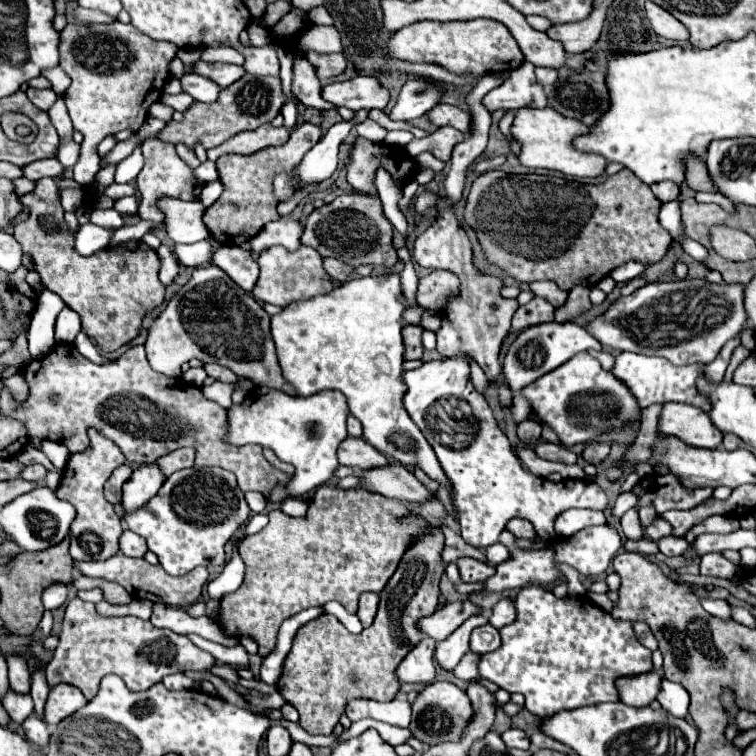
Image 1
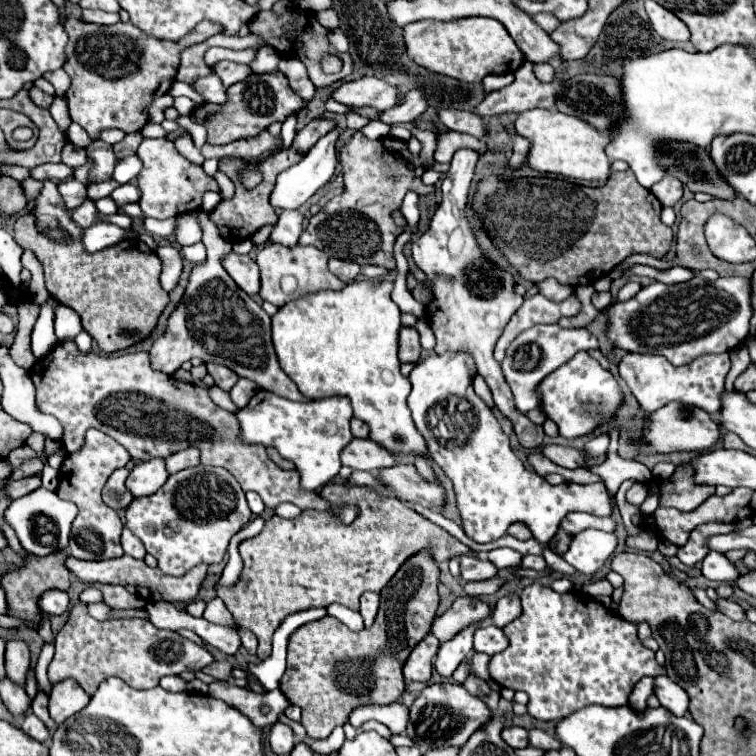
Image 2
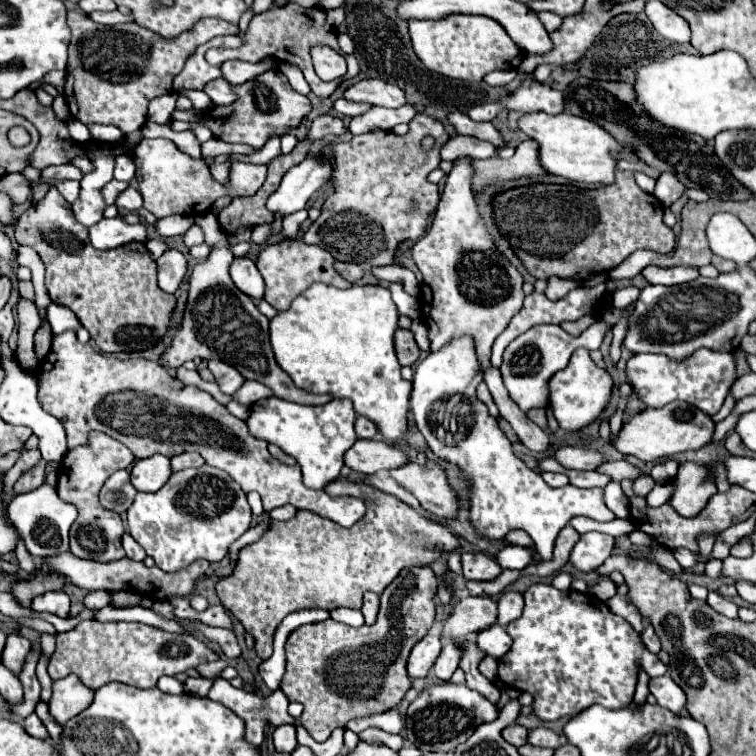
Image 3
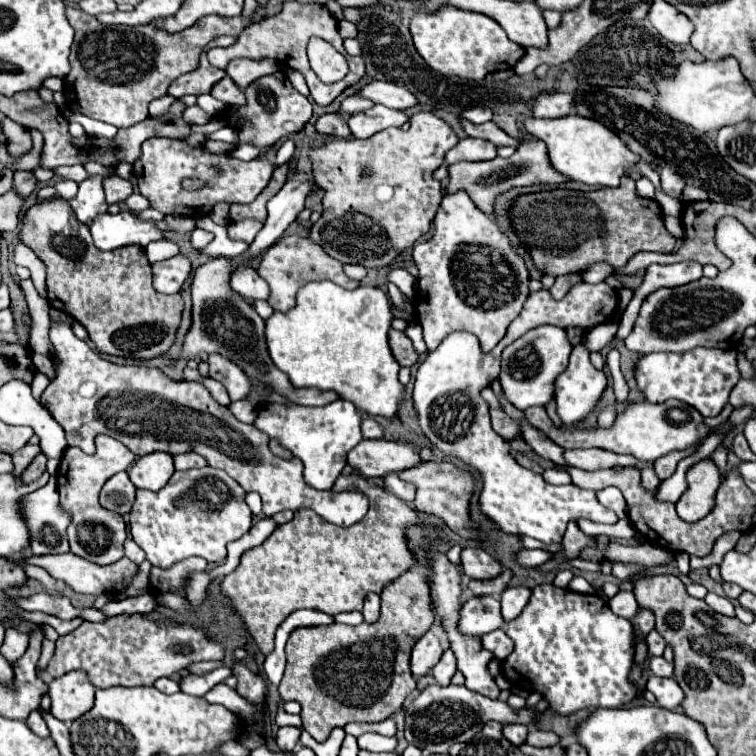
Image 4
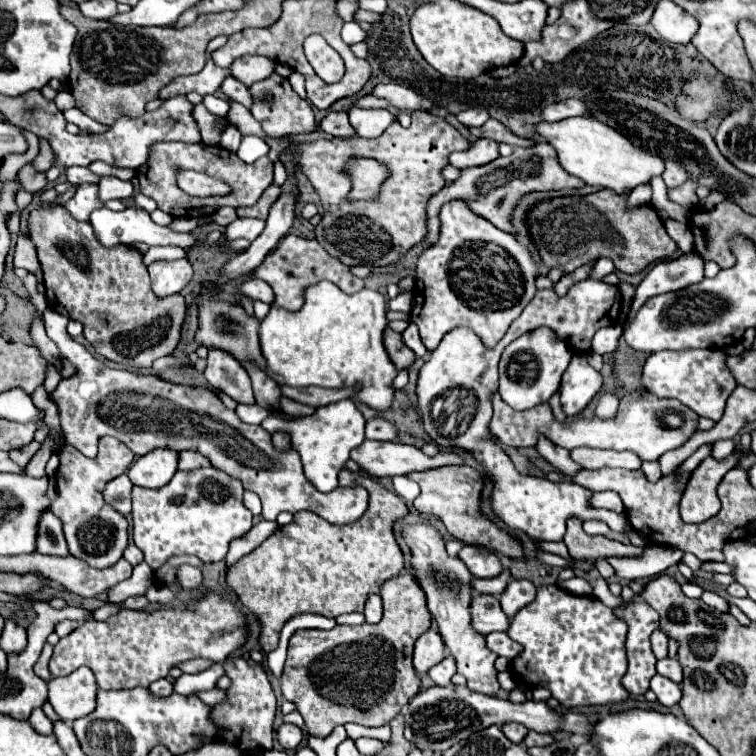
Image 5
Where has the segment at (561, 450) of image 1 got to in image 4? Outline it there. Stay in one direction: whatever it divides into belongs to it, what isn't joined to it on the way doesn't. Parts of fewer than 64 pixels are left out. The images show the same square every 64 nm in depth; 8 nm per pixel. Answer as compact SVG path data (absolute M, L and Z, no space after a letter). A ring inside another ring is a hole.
M588 448L588 450L564 450L564 460L568 466L582 468L582 470L600 470L600 468L612 468L612 466L634 466L636 458L628 454L616 454L602 448Z

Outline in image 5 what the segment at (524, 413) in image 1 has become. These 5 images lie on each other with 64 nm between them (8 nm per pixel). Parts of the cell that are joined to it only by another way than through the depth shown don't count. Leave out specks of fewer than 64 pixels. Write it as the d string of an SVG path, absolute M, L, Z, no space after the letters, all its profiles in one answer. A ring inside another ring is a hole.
M606 326L600 328L592 338L592 352L596 354L612 354L618 346L618 338L622 336L622 326ZM536 328L516 338L500 358L500 386L502 400L514 410L528 410L544 404L560 386L560 376L570 362L570 346L550 328Z

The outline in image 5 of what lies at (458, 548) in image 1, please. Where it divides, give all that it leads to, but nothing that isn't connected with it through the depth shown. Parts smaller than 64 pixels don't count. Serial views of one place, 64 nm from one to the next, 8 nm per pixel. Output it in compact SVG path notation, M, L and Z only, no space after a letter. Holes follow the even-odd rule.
M344 468L338 480L340 480L340 486L364 486L370 494L370 506L358 522L346 524L346 526L334 526L322 520L314 512L296 512L290 524L280 526L268 540L264 540L256 550L252 550L242 560L238 560L236 566L232 566L226 574L228 588L260 620L258 642L264 652L272 652L276 648L280 628L294 614L312 612L312 614L336 618L346 612L362 612L368 594L378 594L380 586L386 580L398 576L406 564L394 536L394 520L410 512L404 500L394 492L382 488L378 482L364 476L362 472L350 472Z

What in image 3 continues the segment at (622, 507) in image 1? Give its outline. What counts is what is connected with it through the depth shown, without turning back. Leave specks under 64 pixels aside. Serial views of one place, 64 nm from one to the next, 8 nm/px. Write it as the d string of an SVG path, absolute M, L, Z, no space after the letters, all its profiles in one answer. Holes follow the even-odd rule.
M642 474L638 480L634 480L634 492L640 496L640 498L646 498L646 494L654 488L654 480L650 474Z

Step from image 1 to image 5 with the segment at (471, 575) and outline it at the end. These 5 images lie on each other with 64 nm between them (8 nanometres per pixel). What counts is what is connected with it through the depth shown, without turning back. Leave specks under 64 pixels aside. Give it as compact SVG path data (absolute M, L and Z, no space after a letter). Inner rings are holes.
M464 546L458 558L466 564L474 578L494 578L502 572L502 564L496 554L488 552L482 546Z

